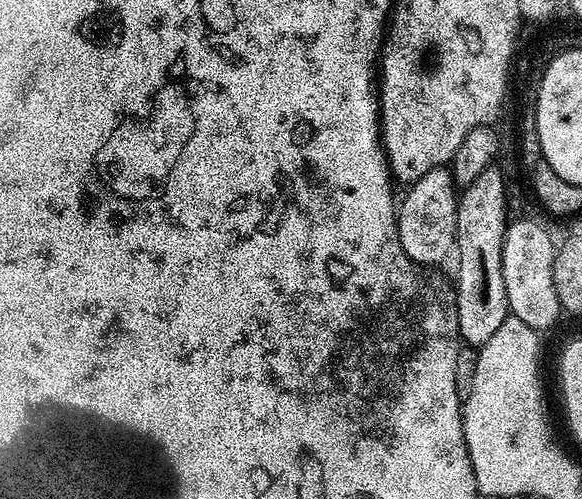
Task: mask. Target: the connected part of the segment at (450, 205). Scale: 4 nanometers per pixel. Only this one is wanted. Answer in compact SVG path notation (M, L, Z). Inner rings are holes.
M443 166L427 171L421 179L408 186L408 193L397 207L398 239L403 253L414 264L425 267L438 265L454 250L456 237L457 186L450 170Z

